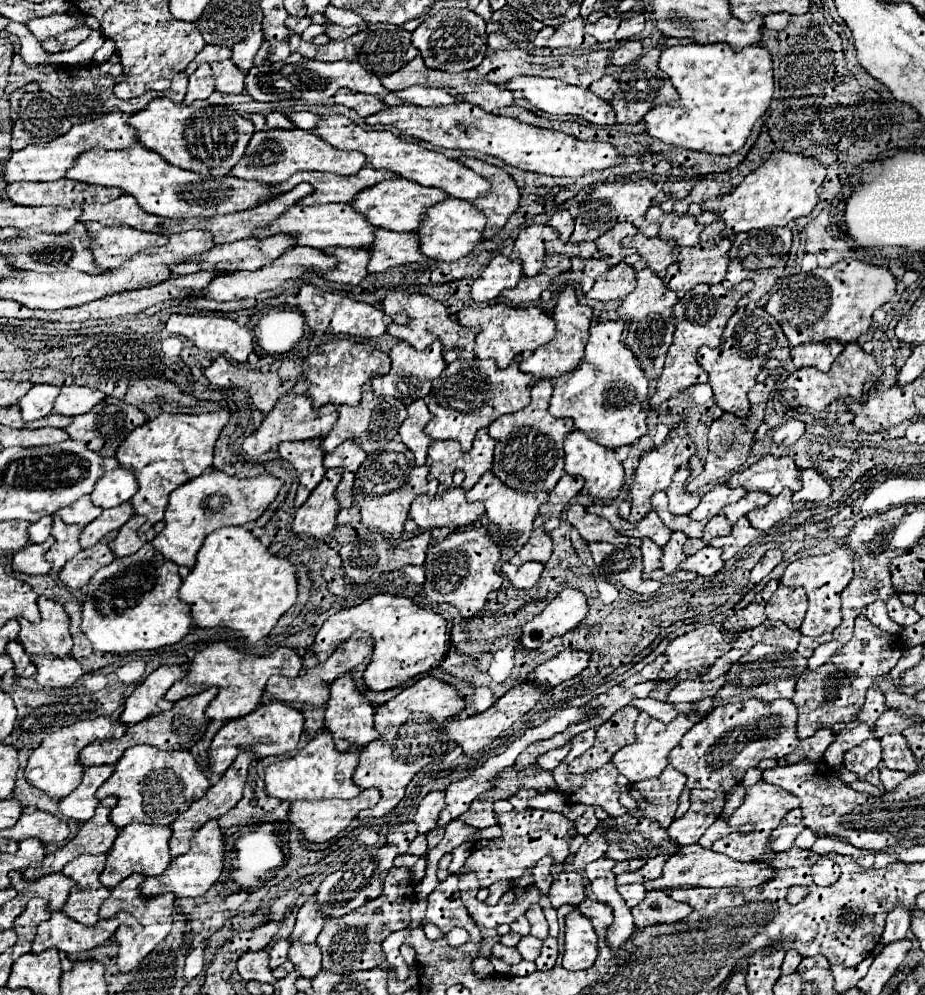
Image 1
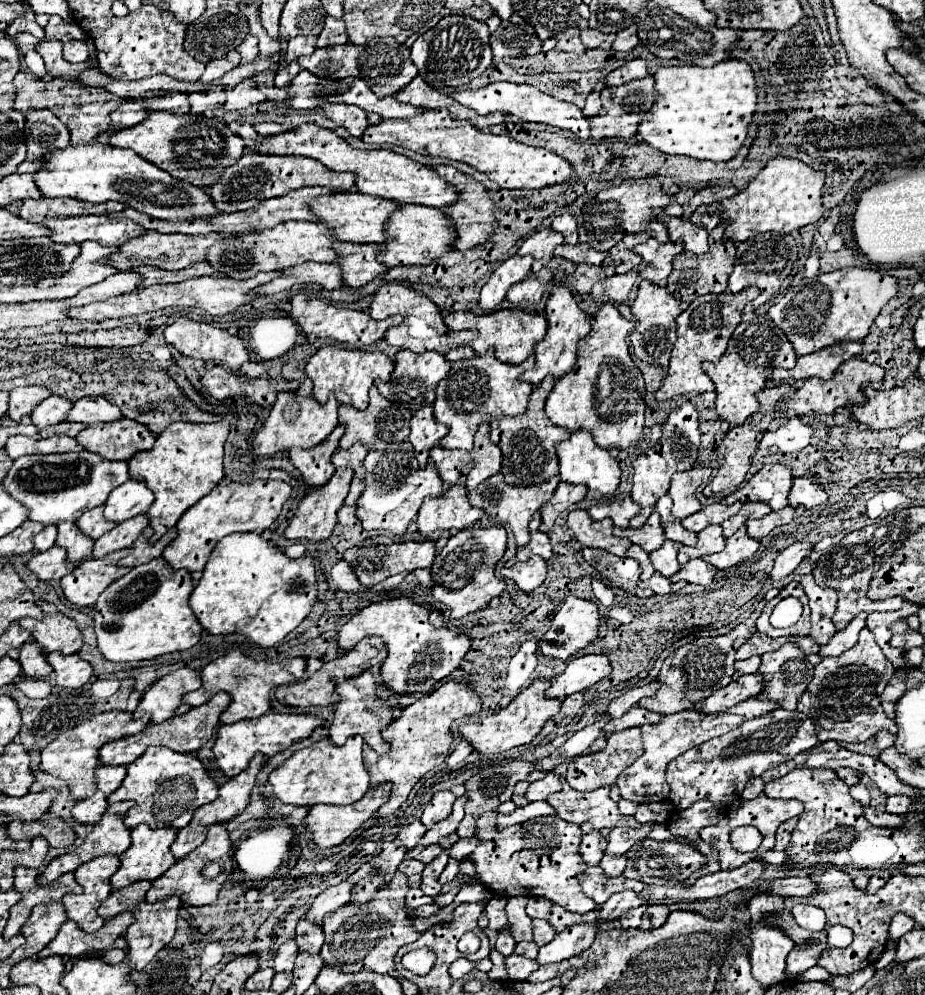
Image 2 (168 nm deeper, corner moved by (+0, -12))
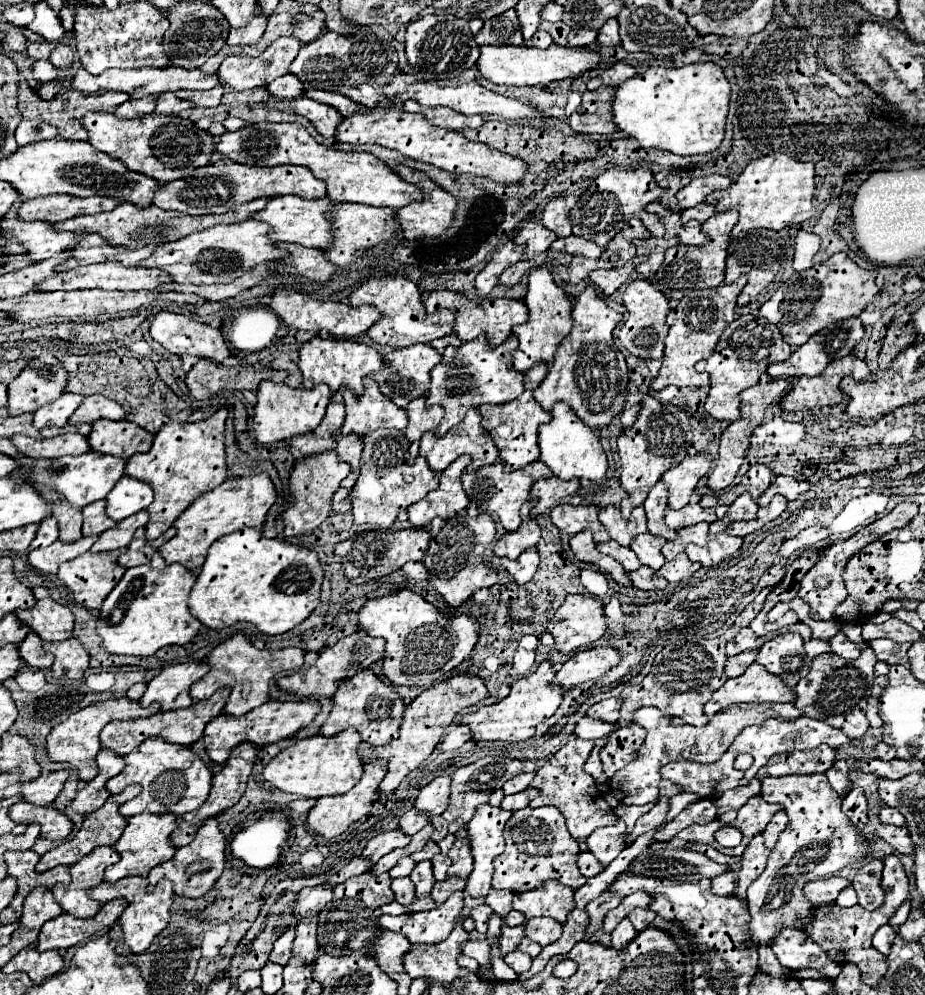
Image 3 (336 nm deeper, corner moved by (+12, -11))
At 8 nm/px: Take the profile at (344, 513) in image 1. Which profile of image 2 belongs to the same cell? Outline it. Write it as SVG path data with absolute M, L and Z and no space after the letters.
M343 505L337 513L338 523L343 526L355 525L358 521L355 506Z

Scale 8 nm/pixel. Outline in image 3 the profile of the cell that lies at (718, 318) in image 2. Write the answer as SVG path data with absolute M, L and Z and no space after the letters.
M745 277L731 285L719 285L715 289L703 289L703 291L691 291L689 295L685 295L679 301L679 305L675 309L669 311L667 325L671 325L671 327L669 327L669 335L665 339L663 365L659 369L657 379L651 383L653 391L661 391L667 385L701 387L701 385L709 383L709 375L697 373L693 367L697 361L713 355L721 333L733 321L737 295L741 293L743 285L745 285Z

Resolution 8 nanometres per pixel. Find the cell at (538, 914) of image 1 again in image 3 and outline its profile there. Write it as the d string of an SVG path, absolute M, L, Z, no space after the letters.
M547 917L529 919L525 925L525 937L539 943L541 947L547 947L561 937L561 923L557 923L555 919L547 919Z

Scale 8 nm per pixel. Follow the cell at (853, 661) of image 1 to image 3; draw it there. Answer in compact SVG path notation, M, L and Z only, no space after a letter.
M845 623L843 633L847 635L847 639L851 643L859 645L859 649L861 649L859 659L851 661L851 659L843 659L843 657L839 657L835 653L817 655L813 659L813 663L811 663L809 673L795 687L797 699L793 701L793 705L803 715L807 715L811 719L825 721L827 725L841 729L849 739L859 739L871 727L867 717L865 717L865 705L867 705L867 699L871 695L873 665L877 663L877 657L875 657L873 649L869 647L869 643L863 641L859 623Z

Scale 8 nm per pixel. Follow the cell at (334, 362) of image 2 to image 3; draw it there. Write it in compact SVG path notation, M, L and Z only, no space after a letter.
M313 337L299 351L299 369L303 375L303 387L311 389L319 383L327 383L333 393L337 393L343 385L349 387L355 395L363 393L363 377L369 373L377 373L383 367L383 357L365 343L329 339L329 337Z

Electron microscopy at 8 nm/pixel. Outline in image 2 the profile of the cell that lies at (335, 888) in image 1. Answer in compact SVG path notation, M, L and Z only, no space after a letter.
M397 840L385 842L383 850L367 864L363 864L355 874L349 876L349 882L355 884L351 902L353 904L365 904L373 898L373 894L391 882L391 878L397 872L397 866L403 862L407 848L401 848Z

